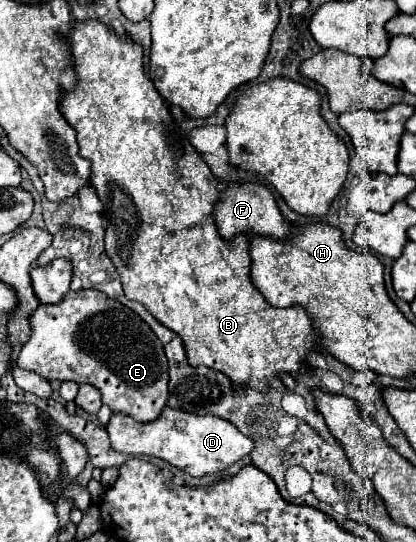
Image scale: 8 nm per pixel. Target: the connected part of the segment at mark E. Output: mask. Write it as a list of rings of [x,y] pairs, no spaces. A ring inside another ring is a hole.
[[[81,289],[69,291],[57,305],[39,305],[31,317],[33,333],[31,339],[23,345],[17,359],[17,365],[21,369],[35,371],[47,381],[59,379],[95,385],[103,395],[103,403],[111,411],[131,415],[137,421],[153,421],[159,417],[167,403],[167,357],[157,335],[137,313],[107,297],[105,293],[99,293],[95,289]]]

